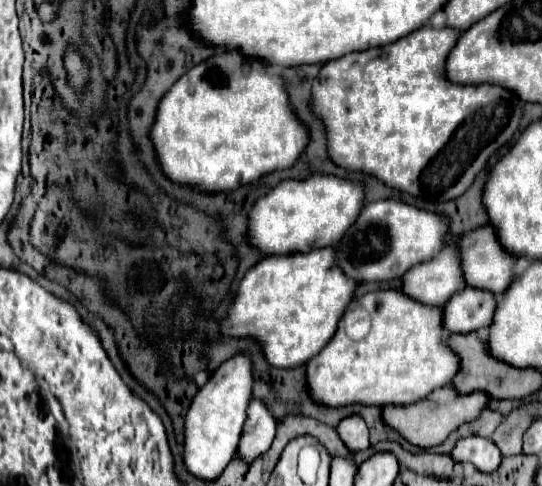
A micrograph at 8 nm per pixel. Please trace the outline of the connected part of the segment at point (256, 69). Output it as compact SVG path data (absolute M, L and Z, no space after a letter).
M227 50L217 52L207 62L193 66L165 92L157 106L149 138L165 178L179 186L193 186L205 194L231 192L243 184L259 180L269 172L291 168L307 146L307 130L289 110L283 80L279 76L269 76L263 62Z

